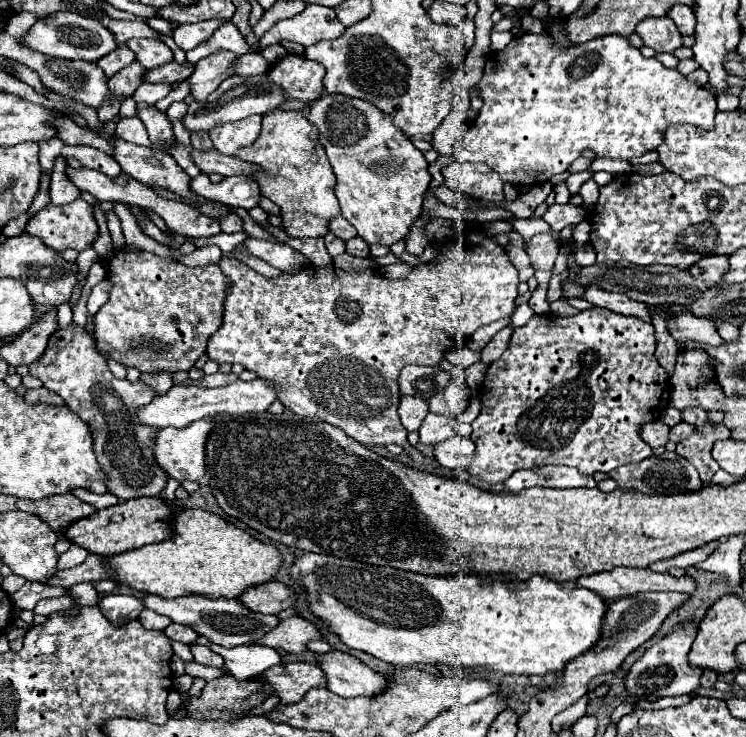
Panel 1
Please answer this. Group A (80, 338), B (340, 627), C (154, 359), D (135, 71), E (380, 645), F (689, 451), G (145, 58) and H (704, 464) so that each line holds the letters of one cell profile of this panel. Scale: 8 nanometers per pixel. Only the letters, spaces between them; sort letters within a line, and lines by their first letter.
A
B E
C
D
F H
G

